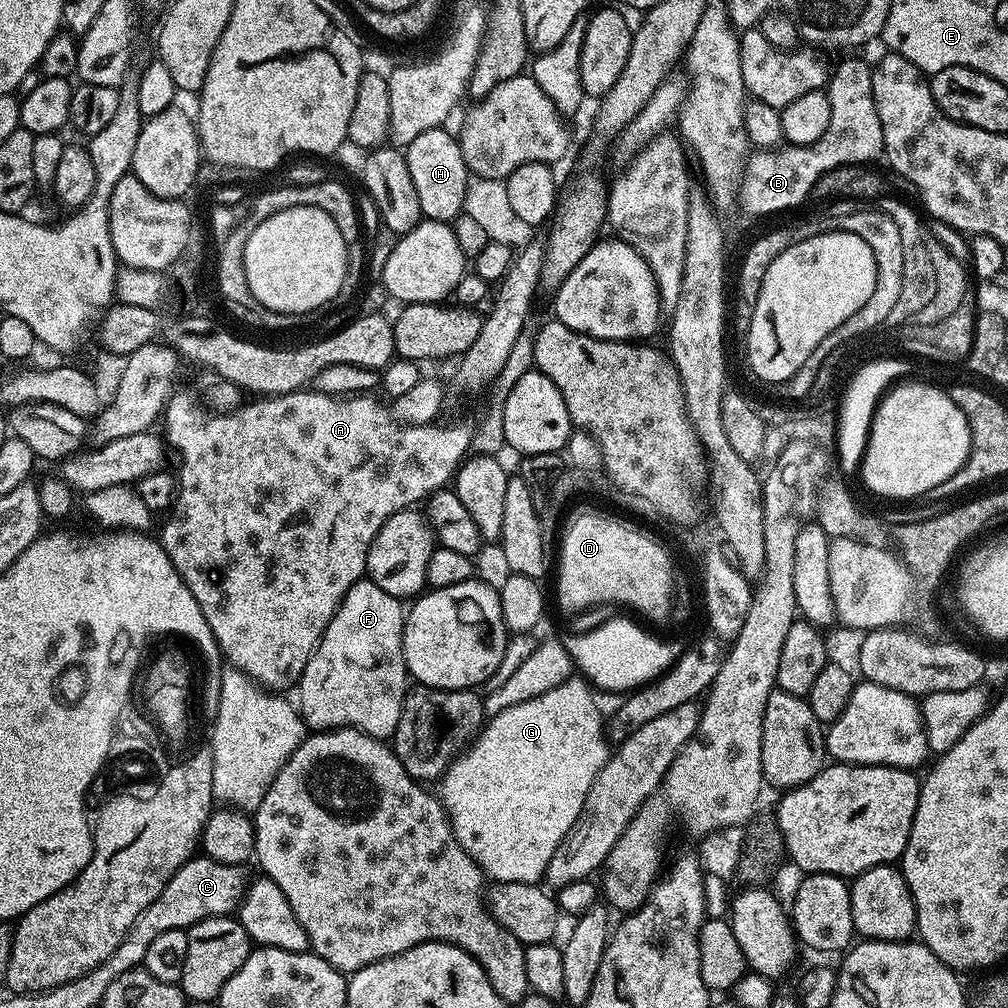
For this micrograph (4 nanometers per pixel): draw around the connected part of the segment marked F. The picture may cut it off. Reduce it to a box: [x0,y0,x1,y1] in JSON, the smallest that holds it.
[298,579,410,738]

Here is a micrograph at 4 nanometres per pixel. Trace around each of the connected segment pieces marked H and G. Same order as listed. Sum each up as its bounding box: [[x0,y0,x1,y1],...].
[[404,126,470,222],[438,678,610,884]]

